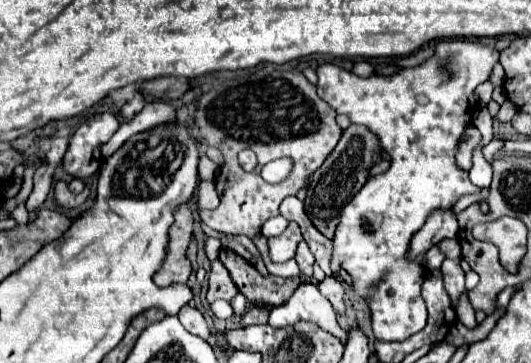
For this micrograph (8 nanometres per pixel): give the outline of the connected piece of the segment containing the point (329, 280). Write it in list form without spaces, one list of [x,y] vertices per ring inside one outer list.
[[[334,275],[326,277],[322,283],[320,283],[320,291],[322,295],[326,295],[330,299],[330,303],[334,305],[334,309],[344,309],[344,303],[342,303],[342,297],[346,293],[346,283]]]

